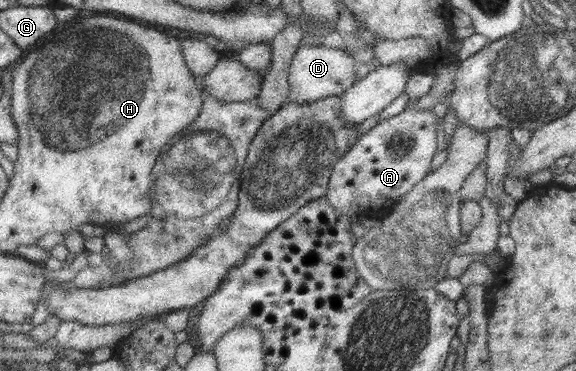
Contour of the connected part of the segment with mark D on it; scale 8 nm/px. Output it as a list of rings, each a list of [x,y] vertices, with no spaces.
[[[302,45],[296,49],[287,70],[288,96],[282,105],[288,103],[307,103],[319,98],[332,95],[340,95],[350,88],[357,78],[354,58],[336,48],[328,48],[324,45]]]

